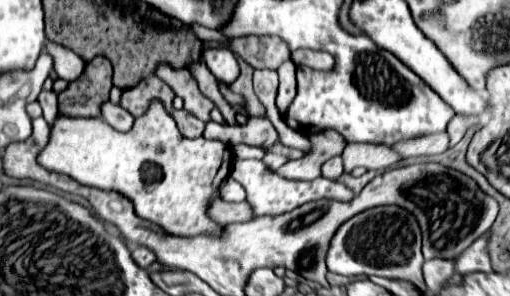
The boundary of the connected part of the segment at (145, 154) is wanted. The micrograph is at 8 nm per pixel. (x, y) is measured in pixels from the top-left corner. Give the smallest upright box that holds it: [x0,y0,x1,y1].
[39,102,233,236]

